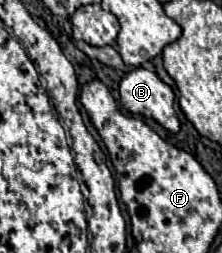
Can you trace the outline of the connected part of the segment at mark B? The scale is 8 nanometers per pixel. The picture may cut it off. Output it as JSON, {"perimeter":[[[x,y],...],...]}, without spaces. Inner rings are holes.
{"perimeter":[[[136,67],[120,81],[120,103],[132,115],[152,117],[166,131],[176,133],[180,121],[174,111],[174,91],[158,79],[154,71]]]}

